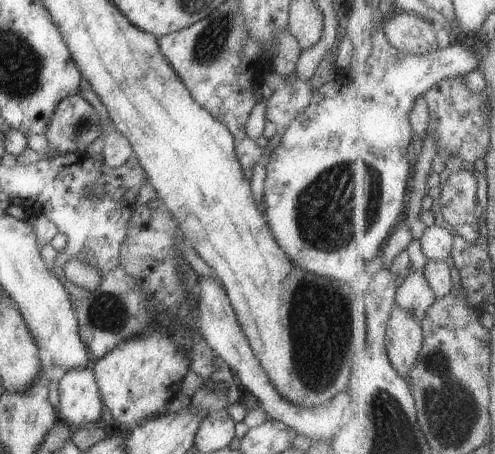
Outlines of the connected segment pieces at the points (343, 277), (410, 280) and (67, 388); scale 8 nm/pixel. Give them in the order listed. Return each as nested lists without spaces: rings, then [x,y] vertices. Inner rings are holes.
[[[379,23],[374,26],[360,28],[353,53],[353,62],[337,73],[333,80],[323,82],[317,90],[314,90],[309,104],[286,126],[280,143],[266,156],[267,160],[264,166],[266,177],[262,190],[262,206],[265,216],[267,216],[266,223],[271,229],[273,238],[287,253],[287,256],[289,256],[296,267],[301,267],[304,271],[348,284],[365,283],[368,279],[370,264],[381,260],[385,242],[396,229],[397,223],[403,220],[406,215],[405,210],[409,201],[413,165],[413,162],[410,160],[410,153],[414,130],[410,116],[414,109],[415,101],[443,79],[463,77],[473,72],[479,66],[479,49],[476,48],[471,37],[461,41],[461,45],[448,45],[444,49],[435,49],[426,55],[416,55],[401,52],[398,48],[395,48],[387,38],[384,28]]]
[[[423,268],[413,270],[400,284],[396,294],[397,304],[412,312],[419,321],[425,318],[427,309],[437,299]]]
[[[92,366],[70,368],[58,381],[57,416],[76,428],[87,422],[95,422],[101,414],[101,400]]]

